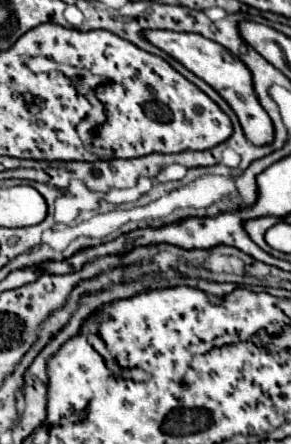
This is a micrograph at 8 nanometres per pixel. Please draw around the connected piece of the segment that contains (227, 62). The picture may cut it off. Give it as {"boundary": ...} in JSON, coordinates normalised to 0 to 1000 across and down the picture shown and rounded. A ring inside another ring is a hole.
{"boundary":[[[502,70],[502,88],[536,101],[543,110],[570,115],[584,128],[619,137],[646,160],[660,160],[674,173],[701,178],[715,191],[729,191],[804,245],[804,255],[825,268],[825,282],[838,291],[838,304],[873,327],[928,327],[942,318],[942,282],[907,241],[887,227],[887,214],[873,205],[866,164],[845,151],[832,133],[797,124],[777,106],[680,79],[680,74],[605,74],[605,70]]]}

